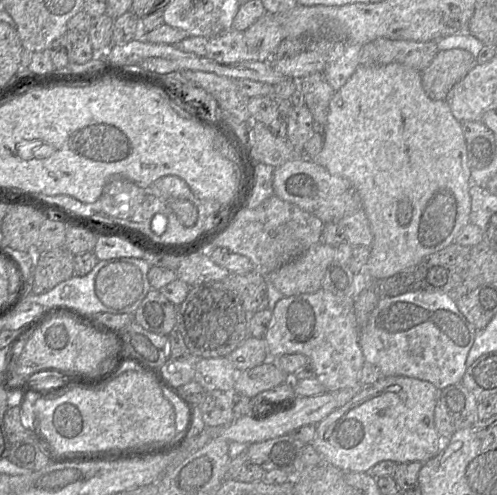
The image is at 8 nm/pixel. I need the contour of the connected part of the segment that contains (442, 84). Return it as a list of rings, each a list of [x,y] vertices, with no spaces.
[[[459,48],[441,50],[420,72],[422,86],[433,100],[444,100],[449,90],[477,64],[476,58]]]

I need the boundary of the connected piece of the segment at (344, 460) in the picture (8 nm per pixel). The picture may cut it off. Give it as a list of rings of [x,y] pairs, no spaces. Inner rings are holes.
[[[383,376],[316,426],[313,440],[324,463],[346,472],[369,473],[379,462],[426,462],[442,447],[434,420],[440,390],[432,383],[407,376]]]

